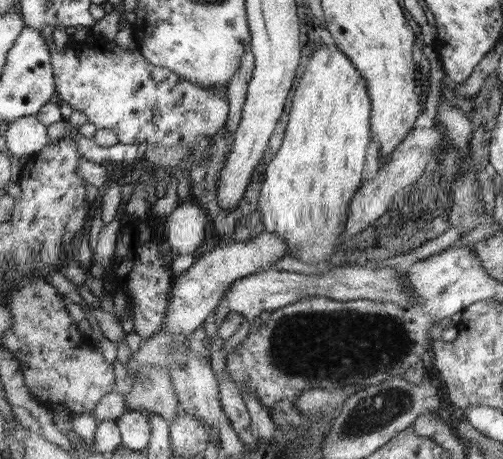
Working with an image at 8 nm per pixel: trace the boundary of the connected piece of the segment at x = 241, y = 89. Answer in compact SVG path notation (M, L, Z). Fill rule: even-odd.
M248 50L241 57L241 64L233 78L228 82L228 92L226 94L231 109L228 111L227 123L223 129L235 131L238 127L242 108L247 96L248 84L254 71L254 54Z

